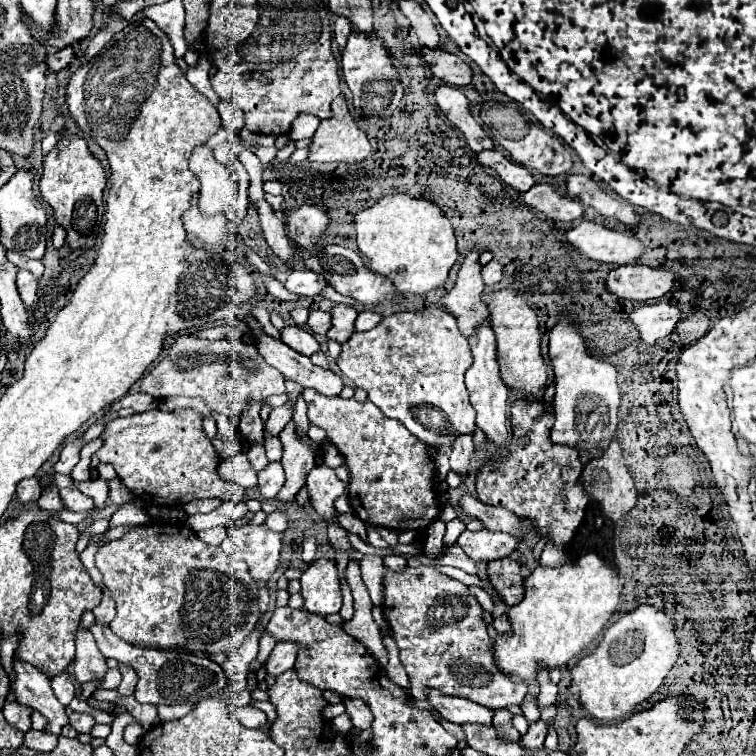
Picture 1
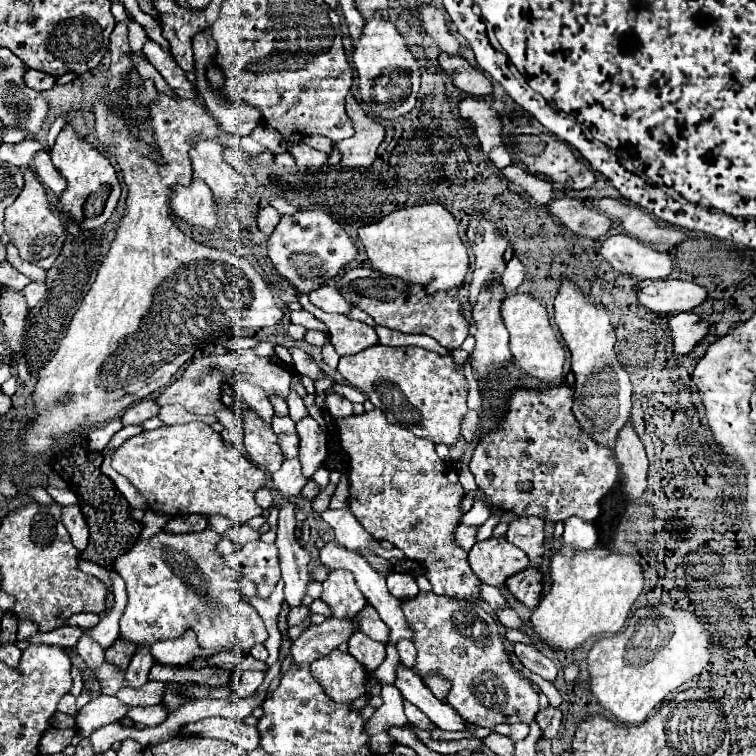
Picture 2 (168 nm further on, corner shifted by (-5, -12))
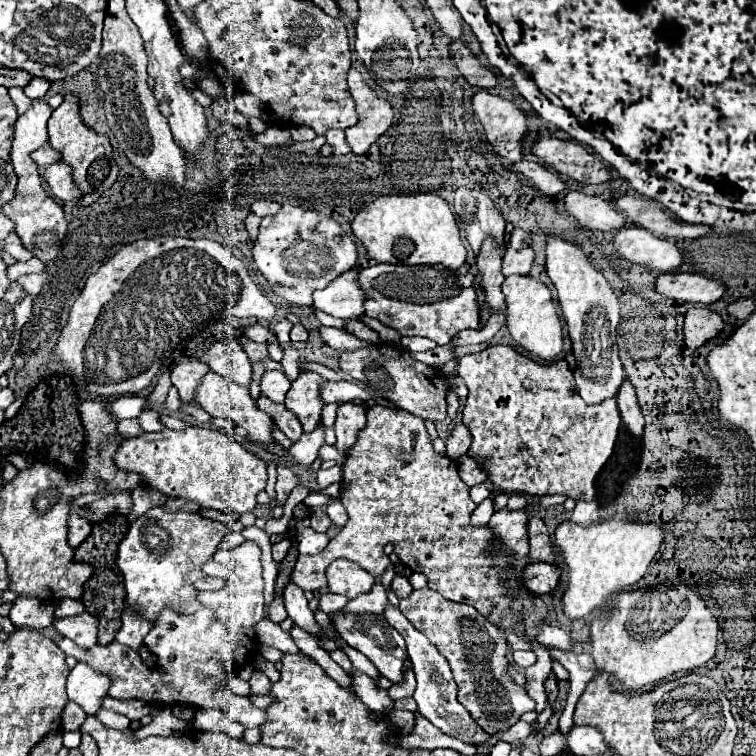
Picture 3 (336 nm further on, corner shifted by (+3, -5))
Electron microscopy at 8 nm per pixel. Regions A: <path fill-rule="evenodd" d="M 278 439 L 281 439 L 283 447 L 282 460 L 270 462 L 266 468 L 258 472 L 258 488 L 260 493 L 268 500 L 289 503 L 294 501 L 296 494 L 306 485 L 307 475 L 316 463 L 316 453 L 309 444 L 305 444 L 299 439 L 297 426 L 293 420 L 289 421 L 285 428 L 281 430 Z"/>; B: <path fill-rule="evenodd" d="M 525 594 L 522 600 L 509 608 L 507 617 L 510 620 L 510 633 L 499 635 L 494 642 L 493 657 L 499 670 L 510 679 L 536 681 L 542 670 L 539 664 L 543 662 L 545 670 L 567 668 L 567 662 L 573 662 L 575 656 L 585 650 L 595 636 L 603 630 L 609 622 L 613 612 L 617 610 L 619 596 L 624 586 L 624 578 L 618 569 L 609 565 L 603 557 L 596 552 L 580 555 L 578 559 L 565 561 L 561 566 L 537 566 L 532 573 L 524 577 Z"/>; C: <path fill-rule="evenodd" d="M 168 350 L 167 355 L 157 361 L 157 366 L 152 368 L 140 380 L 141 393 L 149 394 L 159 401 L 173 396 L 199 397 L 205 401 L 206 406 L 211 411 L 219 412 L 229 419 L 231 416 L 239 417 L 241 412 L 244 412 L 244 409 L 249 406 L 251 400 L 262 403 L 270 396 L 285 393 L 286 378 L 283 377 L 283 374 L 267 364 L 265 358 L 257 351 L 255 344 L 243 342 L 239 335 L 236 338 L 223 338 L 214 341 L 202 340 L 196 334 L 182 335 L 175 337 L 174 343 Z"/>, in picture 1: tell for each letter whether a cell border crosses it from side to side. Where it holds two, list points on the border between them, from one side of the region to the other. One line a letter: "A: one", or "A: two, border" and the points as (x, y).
A: two, border (280, 461), (285, 481), (277, 492), (276, 499)
B: one
C: one

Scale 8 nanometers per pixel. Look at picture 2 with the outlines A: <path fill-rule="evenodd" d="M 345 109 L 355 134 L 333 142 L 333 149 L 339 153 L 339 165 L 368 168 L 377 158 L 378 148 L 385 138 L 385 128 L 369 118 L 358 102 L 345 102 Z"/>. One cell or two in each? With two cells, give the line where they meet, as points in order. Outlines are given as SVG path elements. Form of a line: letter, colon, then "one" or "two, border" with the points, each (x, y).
A: one

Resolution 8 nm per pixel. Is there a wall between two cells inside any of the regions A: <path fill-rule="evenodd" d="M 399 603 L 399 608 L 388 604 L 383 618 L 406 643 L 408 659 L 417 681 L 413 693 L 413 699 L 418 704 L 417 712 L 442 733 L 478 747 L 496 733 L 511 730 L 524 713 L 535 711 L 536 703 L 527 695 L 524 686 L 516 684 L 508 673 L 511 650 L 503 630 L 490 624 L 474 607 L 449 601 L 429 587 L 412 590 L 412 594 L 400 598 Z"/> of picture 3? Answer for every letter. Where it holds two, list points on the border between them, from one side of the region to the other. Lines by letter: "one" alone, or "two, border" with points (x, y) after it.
A: two, border (399, 607), (403, 616), (444, 657), (457, 685), (456, 699), (490, 736)

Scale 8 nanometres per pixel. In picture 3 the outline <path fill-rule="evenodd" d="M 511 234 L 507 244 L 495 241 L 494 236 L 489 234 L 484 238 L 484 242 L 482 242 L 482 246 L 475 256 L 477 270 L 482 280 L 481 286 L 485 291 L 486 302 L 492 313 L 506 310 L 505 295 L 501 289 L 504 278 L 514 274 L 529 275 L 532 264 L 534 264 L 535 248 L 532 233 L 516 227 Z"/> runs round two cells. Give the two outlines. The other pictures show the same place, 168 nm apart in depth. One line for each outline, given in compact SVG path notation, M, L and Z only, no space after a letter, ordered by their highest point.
M516 227L511 234L502 260L502 273L505 277L514 274L529 275L535 258L532 233Z
M494 236L484 238L480 250L476 254L477 270L481 276L481 283L485 291L485 298L489 310L500 312L506 310L505 295L501 286L505 275L502 273L502 260L506 253L507 244L497 242Z

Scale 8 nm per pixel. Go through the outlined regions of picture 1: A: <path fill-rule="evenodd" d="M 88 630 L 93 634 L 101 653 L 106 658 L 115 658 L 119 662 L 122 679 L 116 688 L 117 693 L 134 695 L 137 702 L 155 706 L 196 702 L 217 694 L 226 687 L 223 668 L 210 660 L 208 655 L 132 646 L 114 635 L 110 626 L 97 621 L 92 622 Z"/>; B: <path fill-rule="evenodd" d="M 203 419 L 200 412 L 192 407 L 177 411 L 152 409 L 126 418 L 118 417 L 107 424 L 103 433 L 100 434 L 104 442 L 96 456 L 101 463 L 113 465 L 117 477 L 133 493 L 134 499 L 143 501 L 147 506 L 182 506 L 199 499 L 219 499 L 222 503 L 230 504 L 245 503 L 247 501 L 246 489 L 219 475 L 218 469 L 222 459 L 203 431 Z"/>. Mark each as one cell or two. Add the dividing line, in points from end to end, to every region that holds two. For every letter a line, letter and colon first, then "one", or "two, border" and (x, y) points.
A: two, border (119, 663), (127, 663), (137, 675), (134, 694)
B: one

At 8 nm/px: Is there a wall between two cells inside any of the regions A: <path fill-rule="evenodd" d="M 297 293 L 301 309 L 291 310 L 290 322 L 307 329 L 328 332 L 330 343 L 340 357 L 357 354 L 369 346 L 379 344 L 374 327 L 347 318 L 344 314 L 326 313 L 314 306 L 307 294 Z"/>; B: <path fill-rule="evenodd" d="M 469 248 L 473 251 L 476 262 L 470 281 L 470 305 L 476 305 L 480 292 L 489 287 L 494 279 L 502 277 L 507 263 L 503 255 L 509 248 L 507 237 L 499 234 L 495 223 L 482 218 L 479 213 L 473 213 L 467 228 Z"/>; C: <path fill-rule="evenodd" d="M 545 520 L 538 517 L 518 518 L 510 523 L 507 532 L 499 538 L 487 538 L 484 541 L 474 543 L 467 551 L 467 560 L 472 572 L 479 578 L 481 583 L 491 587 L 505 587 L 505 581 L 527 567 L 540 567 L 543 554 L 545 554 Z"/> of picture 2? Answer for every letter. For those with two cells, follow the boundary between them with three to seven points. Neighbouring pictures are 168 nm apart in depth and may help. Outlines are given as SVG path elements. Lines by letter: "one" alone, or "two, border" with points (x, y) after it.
A: two, border (301, 309), (309, 311), (319, 319), (328, 331)
B: one
C: two, border (504, 536), (526, 554), (531, 564)

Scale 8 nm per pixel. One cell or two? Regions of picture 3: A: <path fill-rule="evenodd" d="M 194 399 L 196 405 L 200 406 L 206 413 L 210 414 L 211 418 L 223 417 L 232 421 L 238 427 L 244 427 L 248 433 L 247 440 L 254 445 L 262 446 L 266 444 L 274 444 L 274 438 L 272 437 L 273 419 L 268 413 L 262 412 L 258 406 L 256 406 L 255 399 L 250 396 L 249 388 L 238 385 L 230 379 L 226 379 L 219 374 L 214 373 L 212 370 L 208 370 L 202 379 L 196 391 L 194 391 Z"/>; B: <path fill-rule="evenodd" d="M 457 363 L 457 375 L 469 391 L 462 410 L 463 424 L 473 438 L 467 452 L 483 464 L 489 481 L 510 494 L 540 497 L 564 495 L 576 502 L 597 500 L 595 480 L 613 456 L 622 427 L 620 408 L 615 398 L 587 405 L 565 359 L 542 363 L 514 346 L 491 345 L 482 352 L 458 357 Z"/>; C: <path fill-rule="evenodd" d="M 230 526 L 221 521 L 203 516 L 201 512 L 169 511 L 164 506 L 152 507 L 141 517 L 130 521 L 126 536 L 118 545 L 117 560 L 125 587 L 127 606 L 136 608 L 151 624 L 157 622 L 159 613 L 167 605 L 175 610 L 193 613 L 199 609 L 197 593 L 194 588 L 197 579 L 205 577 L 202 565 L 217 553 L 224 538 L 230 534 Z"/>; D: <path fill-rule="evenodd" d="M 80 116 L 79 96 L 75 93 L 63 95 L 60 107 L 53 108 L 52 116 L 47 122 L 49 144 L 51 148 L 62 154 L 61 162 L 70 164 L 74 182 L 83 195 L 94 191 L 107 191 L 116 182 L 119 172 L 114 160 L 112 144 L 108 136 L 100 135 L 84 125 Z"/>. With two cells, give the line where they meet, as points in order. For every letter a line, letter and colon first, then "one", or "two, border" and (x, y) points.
A: one
B: one
C: one
D: one

